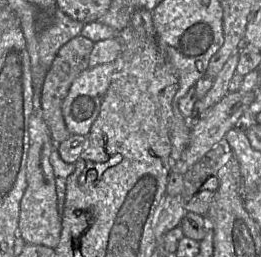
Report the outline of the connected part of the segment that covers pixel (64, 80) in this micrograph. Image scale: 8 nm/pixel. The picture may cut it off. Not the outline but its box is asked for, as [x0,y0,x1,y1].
[41,35,94,144]

